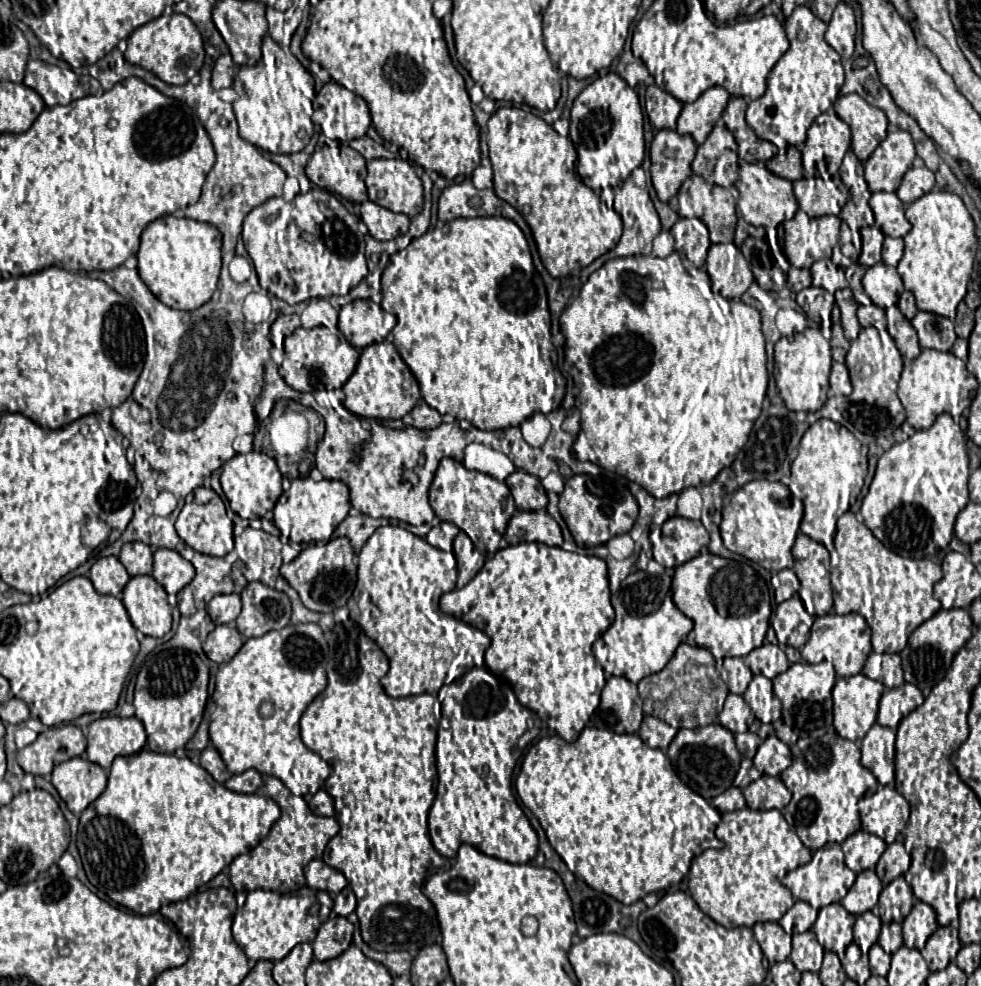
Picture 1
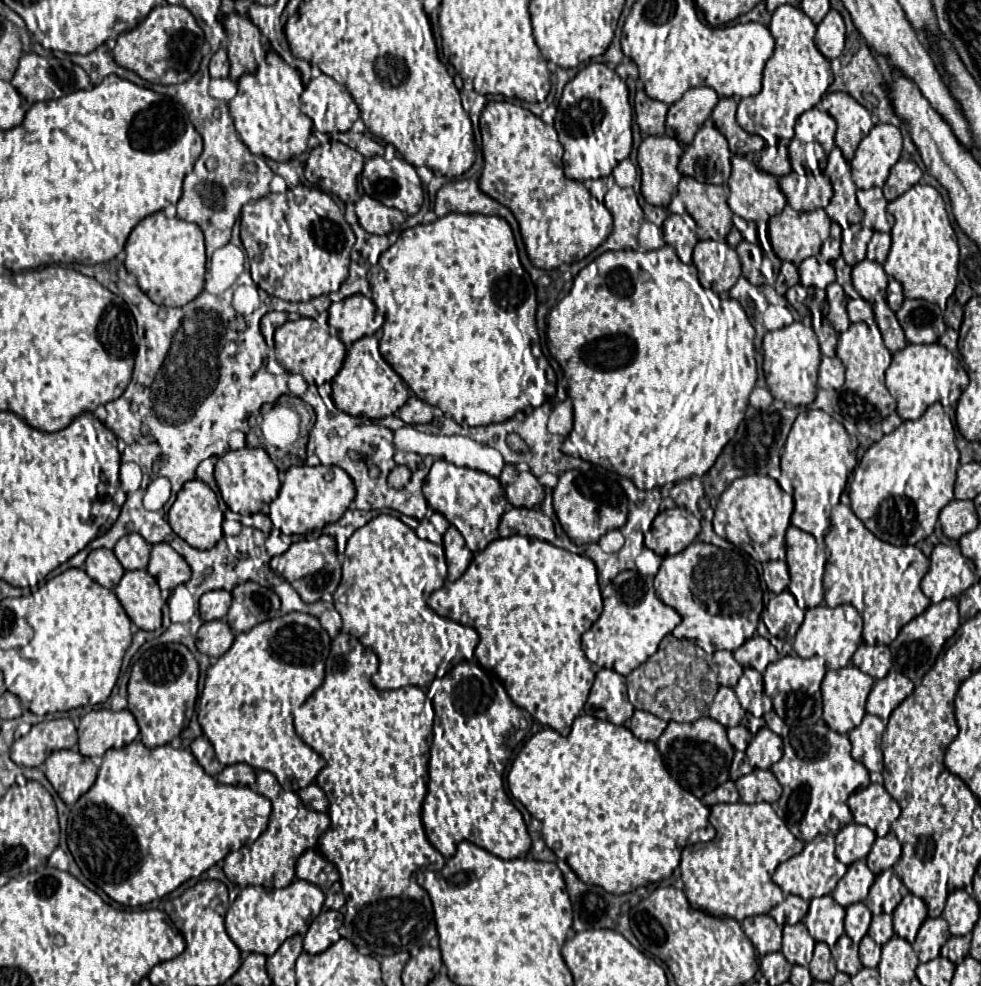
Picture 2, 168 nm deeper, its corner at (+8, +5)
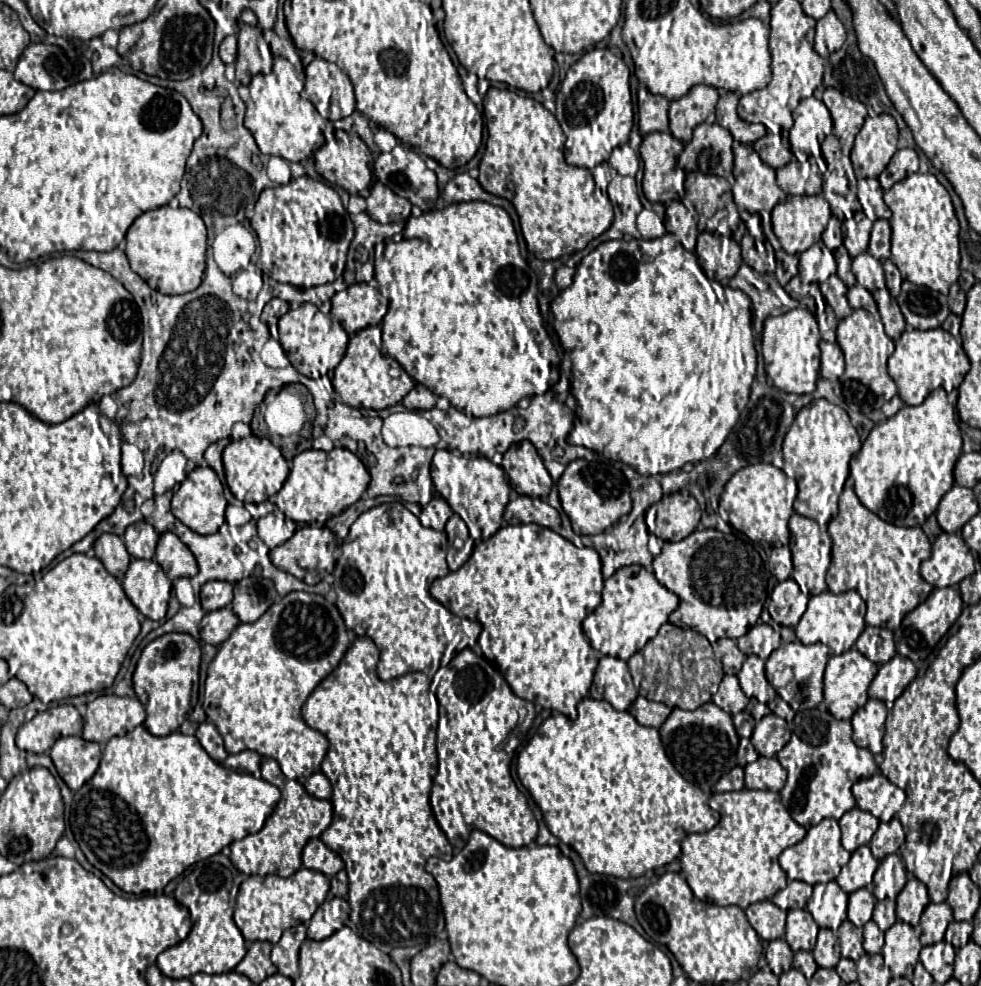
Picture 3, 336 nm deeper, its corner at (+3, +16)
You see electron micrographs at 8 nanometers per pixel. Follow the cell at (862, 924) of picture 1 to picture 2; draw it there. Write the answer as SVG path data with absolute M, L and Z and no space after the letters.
M853 903L847 907L845 933L853 939L853 943L859 943L867 935L869 923L871 923L871 911L865 903Z

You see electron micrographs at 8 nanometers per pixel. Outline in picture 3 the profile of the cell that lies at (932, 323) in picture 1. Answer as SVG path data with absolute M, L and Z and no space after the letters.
M902 282L898 304L906 318L906 324L916 330L940 328L950 314L946 296L926 286L914 286L910 282Z

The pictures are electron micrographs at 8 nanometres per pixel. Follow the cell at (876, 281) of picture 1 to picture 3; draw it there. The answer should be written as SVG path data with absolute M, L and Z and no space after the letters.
M862 252L860 256L856 256L852 260L852 272L858 280L860 286L864 286L866 290L882 290L886 288L884 284L884 268L882 262L876 260L874 256L870 256L868 252Z

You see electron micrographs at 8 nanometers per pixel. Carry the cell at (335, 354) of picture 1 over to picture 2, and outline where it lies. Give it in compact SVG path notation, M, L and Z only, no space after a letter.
M328 311L316 318L301 317L297 321L287 321L275 331L275 357L281 367L289 373L299 373L309 385L329 383L341 369L345 359L345 345L339 337L331 335L328 325Z

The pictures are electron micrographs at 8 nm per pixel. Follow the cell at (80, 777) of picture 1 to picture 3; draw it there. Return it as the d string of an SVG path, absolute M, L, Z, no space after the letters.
M80 736L58 738L50 748L50 758L72 792L82 788L100 766L100 746L96 742L86 742Z

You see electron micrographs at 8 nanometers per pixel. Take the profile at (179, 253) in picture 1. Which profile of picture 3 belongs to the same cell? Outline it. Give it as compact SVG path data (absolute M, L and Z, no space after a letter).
M160 206L134 220L126 234L126 256L130 268L162 294L186 294L200 286L206 268L206 226L190 208Z

